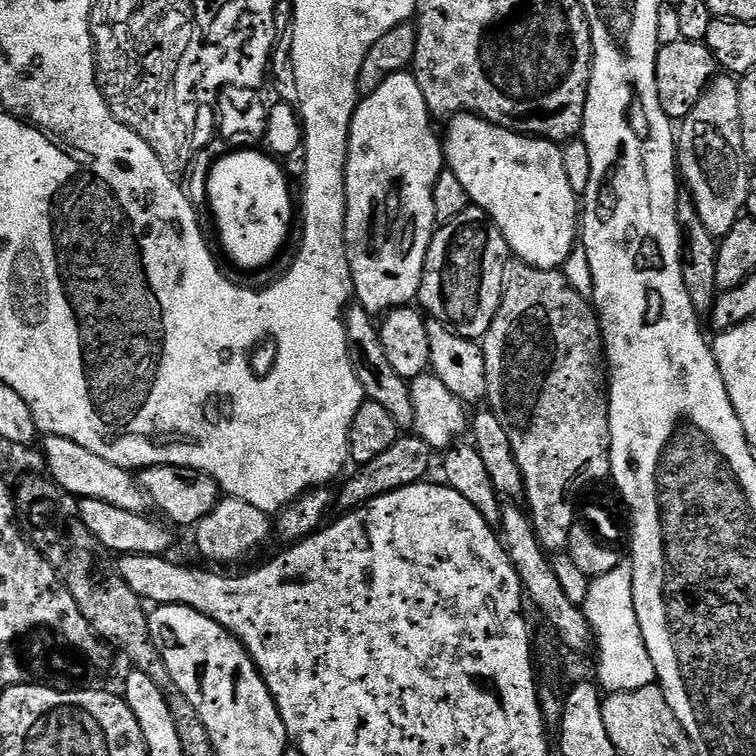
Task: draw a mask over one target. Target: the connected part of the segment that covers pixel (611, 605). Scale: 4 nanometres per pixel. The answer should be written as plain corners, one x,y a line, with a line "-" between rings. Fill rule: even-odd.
620,563
610,574
602,574
591,581
588,593
582,599
582,607
586,618
592,627
594,637
594,652
600,657
596,660
596,676
599,687
605,693
629,692
630,690
642,690
646,686
657,683
654,662
646,650
646,642
642,638
642,630
638,626
638,614
634,610
634,582
632,581
632,569
627,563

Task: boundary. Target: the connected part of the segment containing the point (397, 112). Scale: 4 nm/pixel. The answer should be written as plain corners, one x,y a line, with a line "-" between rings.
406,71
390,74
374,94
363,97
352,115
352,125
348,127
344,245
348,251
355,303
373,314
411,305
420,295
426,254
432,233
438,227
434,212
435,183
446,168
444,145
438,132
432,129
432,123
434,117
426,106
426,98
422,98
422,90
418,90
418,82
411,71

